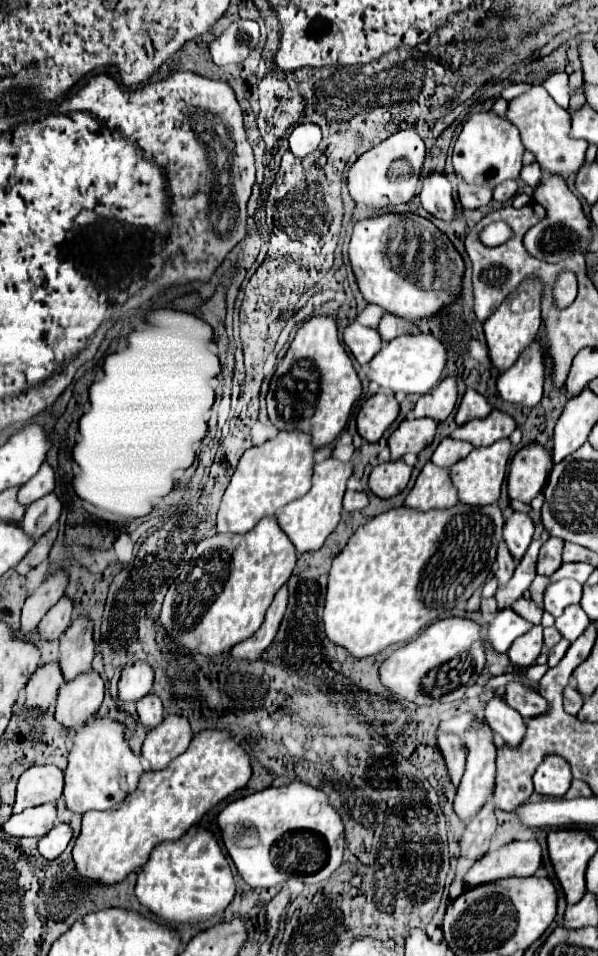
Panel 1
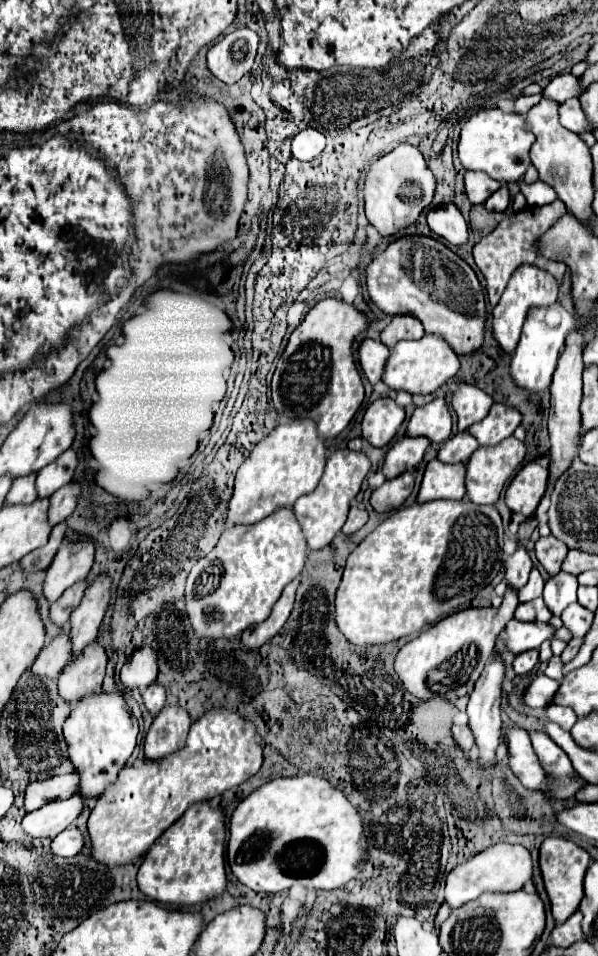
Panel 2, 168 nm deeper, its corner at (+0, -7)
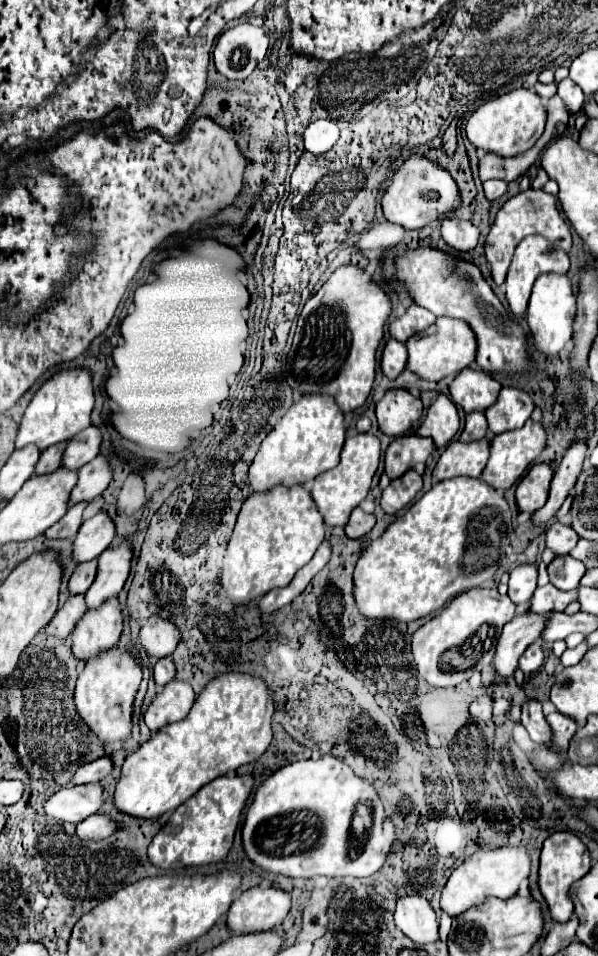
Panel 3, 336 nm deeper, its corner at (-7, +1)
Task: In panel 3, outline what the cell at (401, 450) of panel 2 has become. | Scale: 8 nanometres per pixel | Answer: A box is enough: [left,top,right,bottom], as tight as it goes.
[386,434,434,480]

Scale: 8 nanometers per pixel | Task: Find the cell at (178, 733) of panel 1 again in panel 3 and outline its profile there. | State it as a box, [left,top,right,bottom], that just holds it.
[144,680,196,732]

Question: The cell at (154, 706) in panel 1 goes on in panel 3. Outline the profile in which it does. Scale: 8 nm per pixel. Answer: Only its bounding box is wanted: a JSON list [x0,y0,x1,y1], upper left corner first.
[154,656,176,688]

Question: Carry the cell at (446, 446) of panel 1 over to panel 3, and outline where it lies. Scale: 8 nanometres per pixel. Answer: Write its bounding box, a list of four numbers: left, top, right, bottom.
[460,412,488,442]

